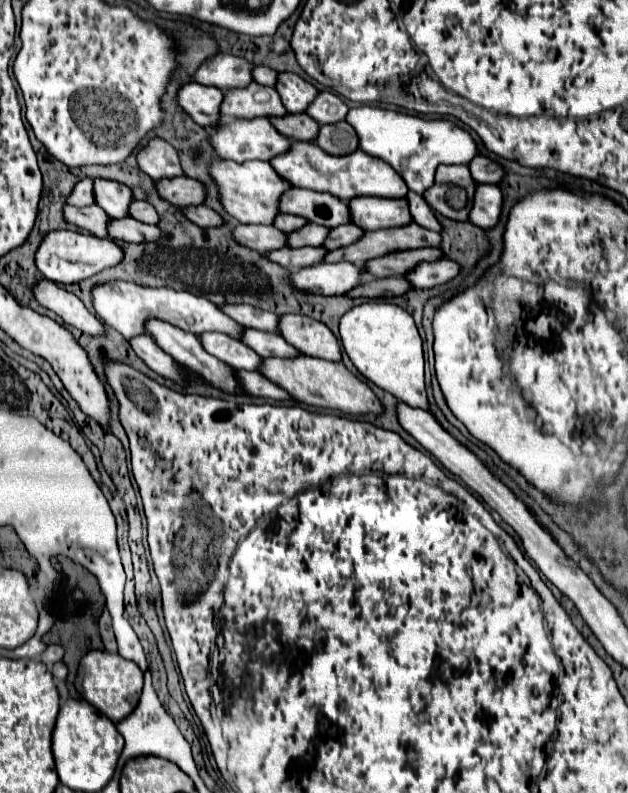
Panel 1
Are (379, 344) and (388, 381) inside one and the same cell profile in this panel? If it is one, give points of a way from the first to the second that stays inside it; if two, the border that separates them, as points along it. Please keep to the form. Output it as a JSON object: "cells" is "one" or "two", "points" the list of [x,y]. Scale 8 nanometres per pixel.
{"cells":"one","points":[[387,361]]}

